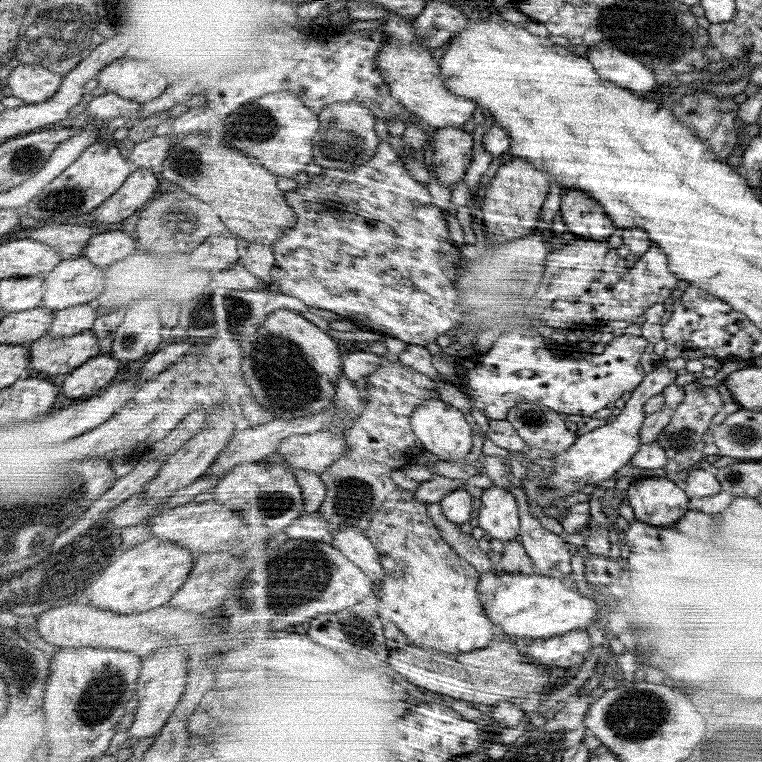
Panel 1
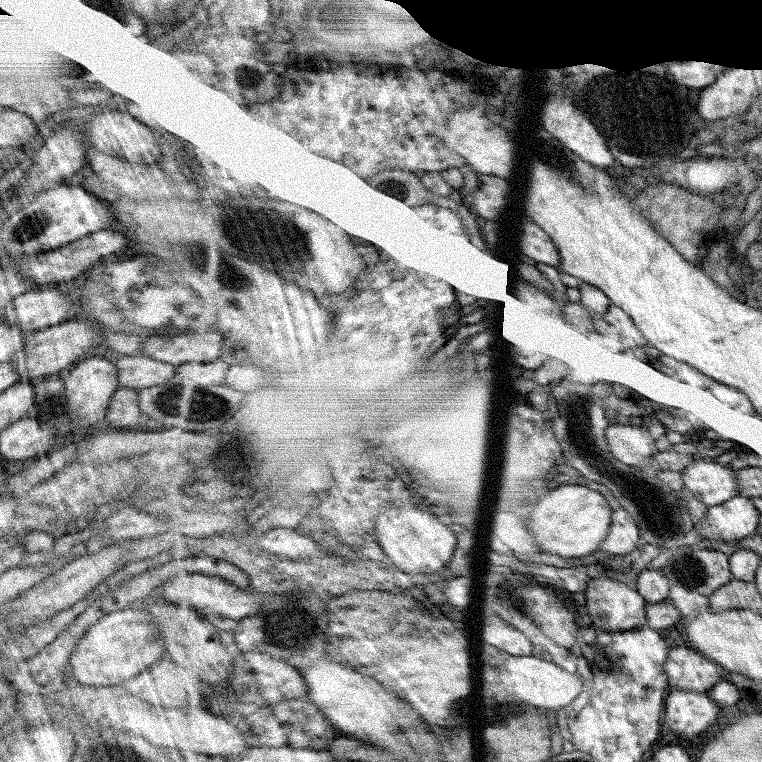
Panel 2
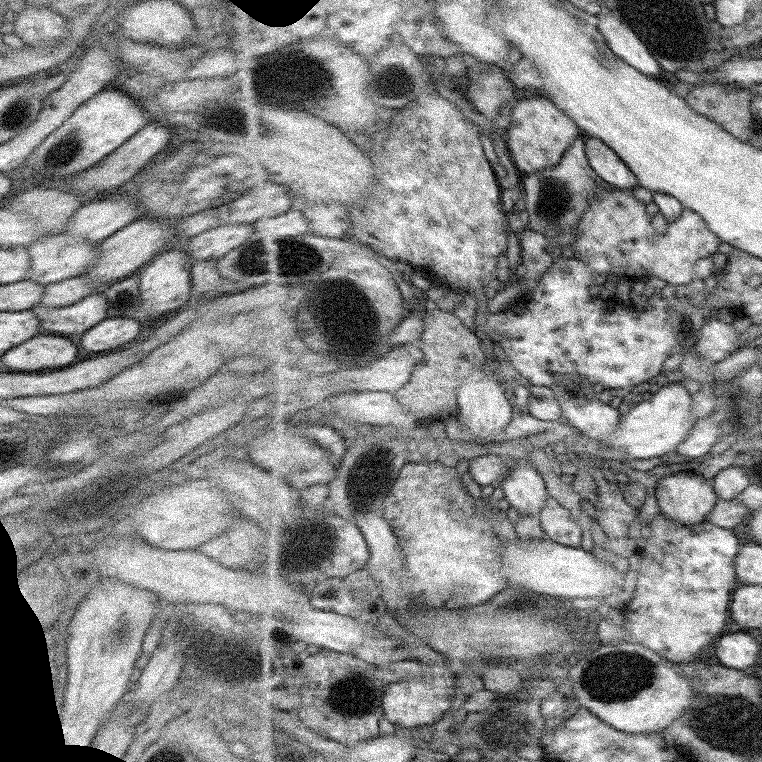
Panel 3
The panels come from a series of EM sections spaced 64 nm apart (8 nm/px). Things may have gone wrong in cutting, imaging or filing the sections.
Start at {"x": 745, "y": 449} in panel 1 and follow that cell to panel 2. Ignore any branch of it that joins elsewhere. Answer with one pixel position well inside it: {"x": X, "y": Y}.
{"x": 737, "y": 518}

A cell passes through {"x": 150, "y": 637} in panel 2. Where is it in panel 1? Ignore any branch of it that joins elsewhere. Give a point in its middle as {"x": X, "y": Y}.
{"x": 147, "y": 576}

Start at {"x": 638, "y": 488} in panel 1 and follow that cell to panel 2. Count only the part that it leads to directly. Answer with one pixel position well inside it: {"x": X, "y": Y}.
{"x": 612, "y": 605}

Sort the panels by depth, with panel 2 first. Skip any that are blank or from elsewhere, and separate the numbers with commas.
2, 3, 1

